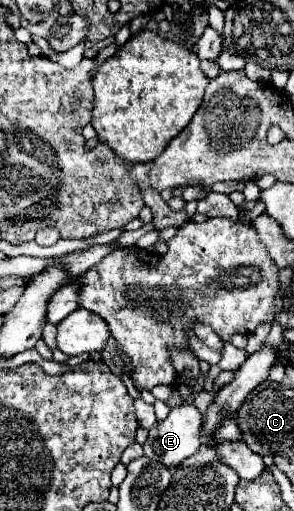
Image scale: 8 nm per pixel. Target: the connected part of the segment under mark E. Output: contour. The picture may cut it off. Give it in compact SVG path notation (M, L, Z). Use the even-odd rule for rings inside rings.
M193 403L173 407L167 419L157 421L149 429L149 437L143 445L145 457L167 467L177 467L183 459L191 457L199 449L201 423L203 417Z

